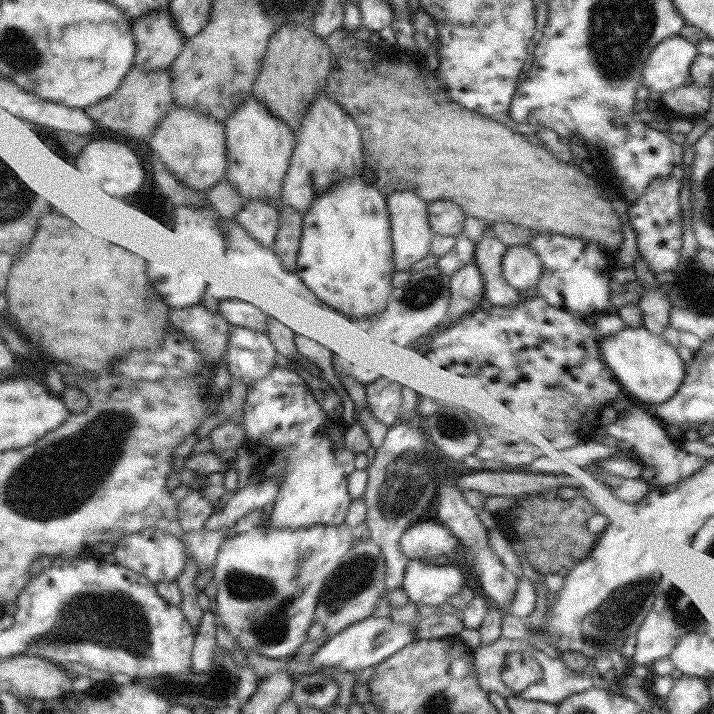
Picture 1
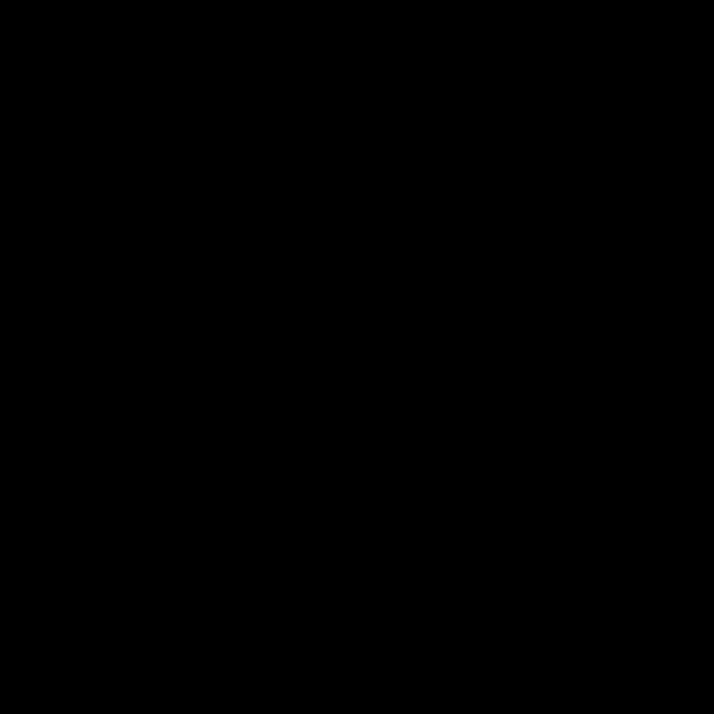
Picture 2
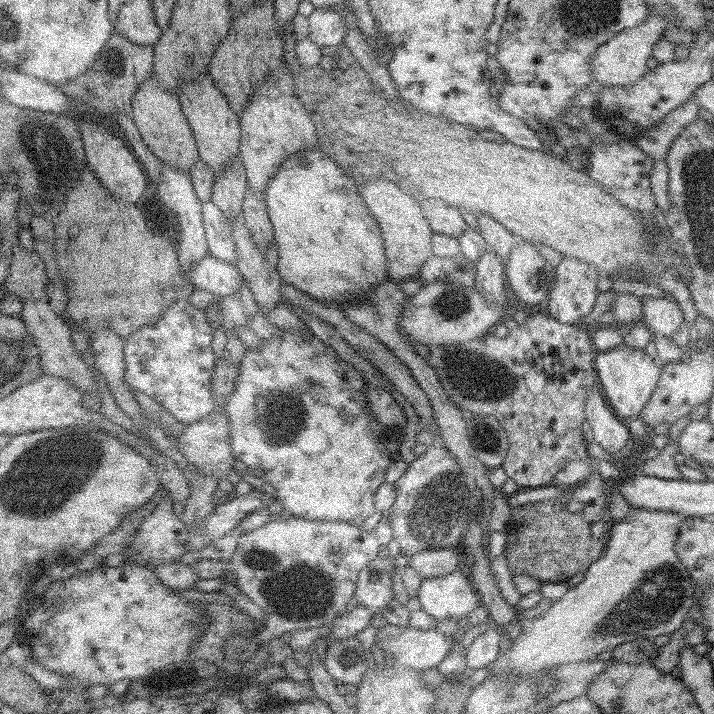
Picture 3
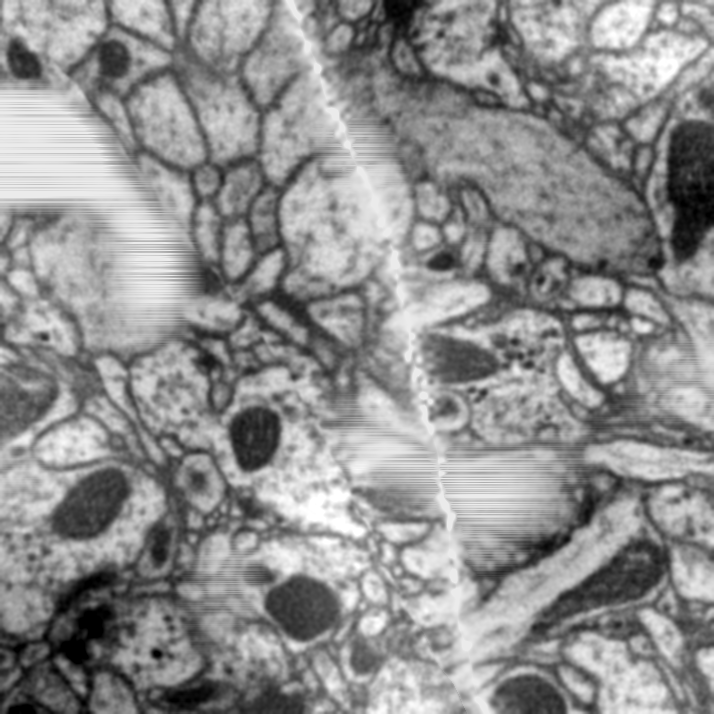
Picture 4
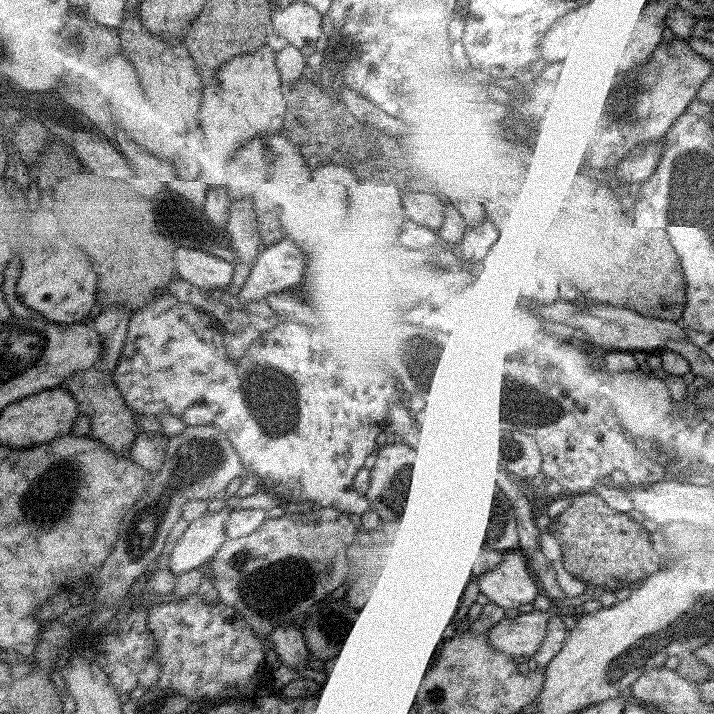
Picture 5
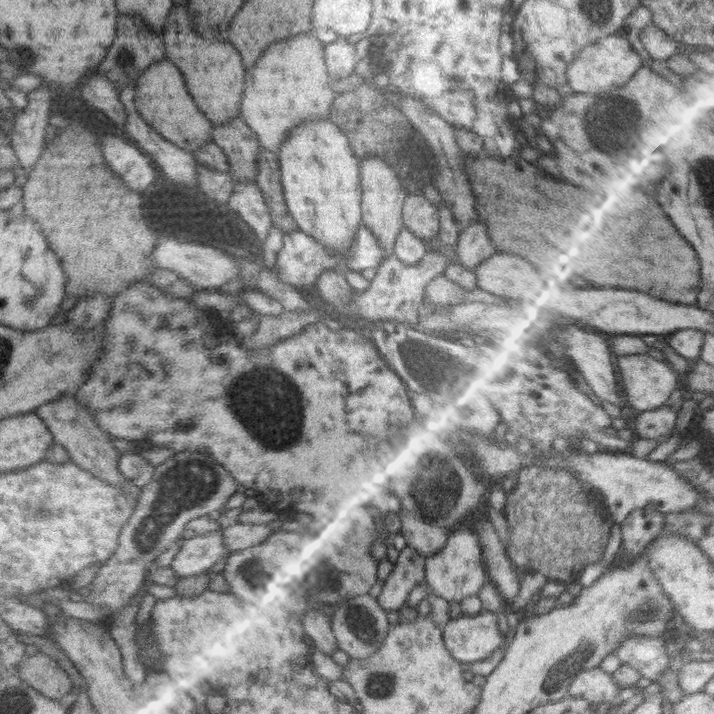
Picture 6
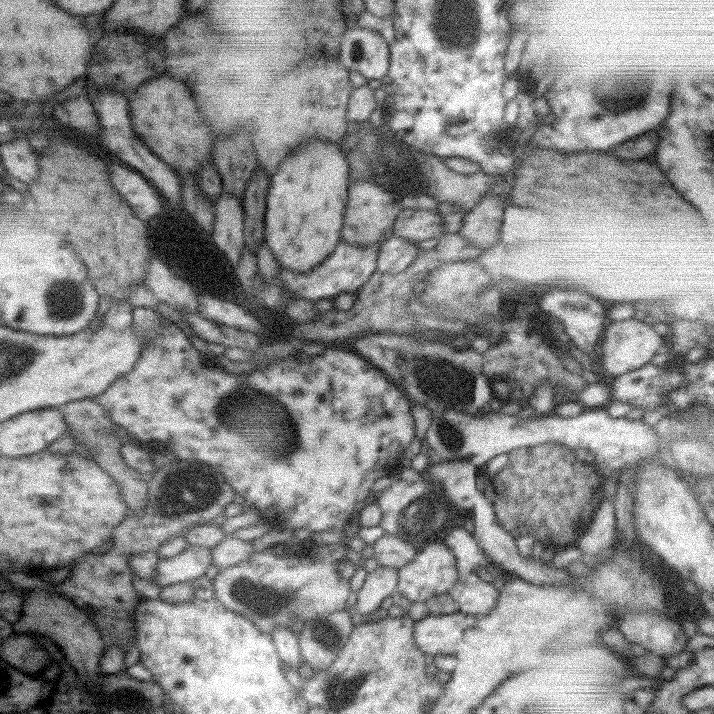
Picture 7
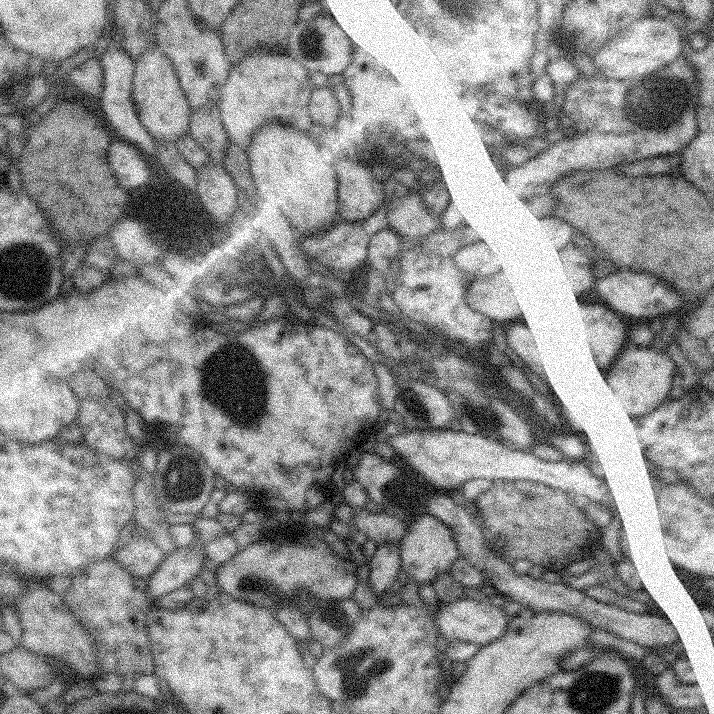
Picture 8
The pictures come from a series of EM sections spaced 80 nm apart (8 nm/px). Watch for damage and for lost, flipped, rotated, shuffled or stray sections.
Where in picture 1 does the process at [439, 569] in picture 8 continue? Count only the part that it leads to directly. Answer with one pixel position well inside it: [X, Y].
[434, 586]

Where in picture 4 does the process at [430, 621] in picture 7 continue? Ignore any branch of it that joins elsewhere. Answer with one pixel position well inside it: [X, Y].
[426, 612]

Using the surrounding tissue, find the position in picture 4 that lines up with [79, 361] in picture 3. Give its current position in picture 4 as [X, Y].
[96, 396]

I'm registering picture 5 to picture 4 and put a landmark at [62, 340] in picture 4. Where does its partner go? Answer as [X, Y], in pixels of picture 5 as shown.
[67, 302]

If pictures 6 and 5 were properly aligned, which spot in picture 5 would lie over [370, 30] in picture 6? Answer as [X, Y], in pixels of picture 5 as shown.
[321, 44]

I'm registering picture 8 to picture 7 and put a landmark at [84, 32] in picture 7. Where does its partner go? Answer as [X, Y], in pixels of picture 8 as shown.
[105, 2]

